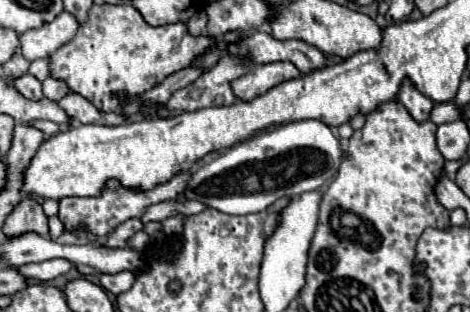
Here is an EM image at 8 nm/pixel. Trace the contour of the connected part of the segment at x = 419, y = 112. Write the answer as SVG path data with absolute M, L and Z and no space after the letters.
M405 81L405 83L401 85L399 103L403 103L405 109L409 111L409 115L411 115L415 121L419 121L419 123L423 123L423 121L427 121L427 119L431 117L431 109L433 109L433 105L435 105L431 99L427 99L425 95L421 95L409 81Z

